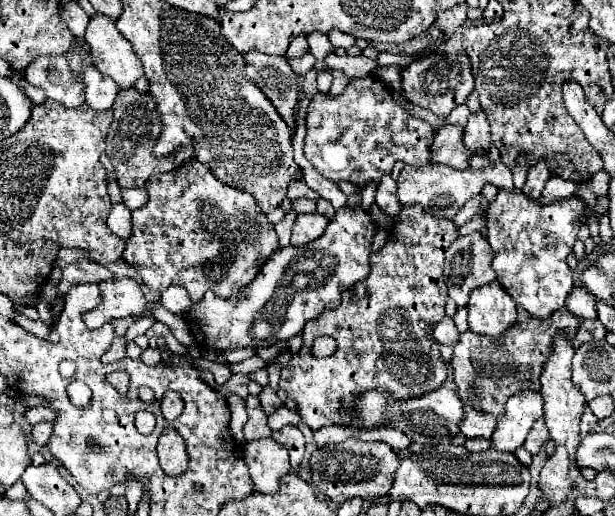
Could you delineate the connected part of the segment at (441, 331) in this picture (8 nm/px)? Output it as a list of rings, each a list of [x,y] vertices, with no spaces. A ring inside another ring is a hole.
[[[444,315],[442,321],[436,323],[436,329],[434,329],[434,337],[444,343],[444,345],[452,345],[452,343],[458,343],[458,329],[452,321],[452,317]]]

